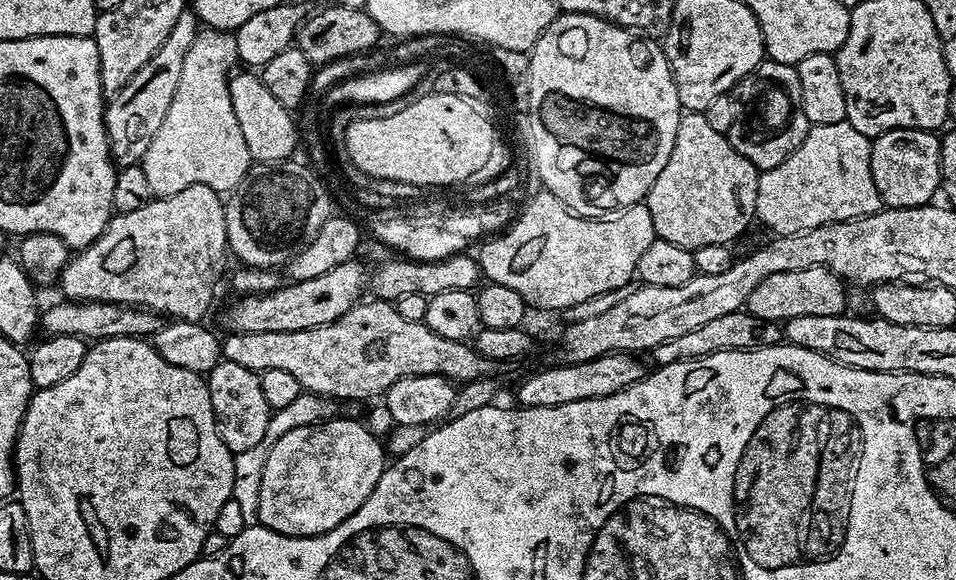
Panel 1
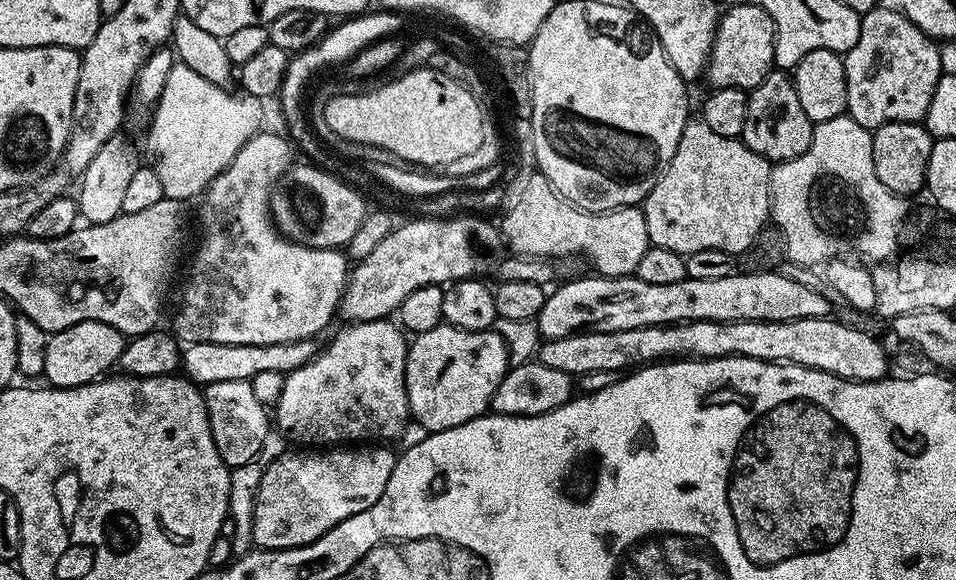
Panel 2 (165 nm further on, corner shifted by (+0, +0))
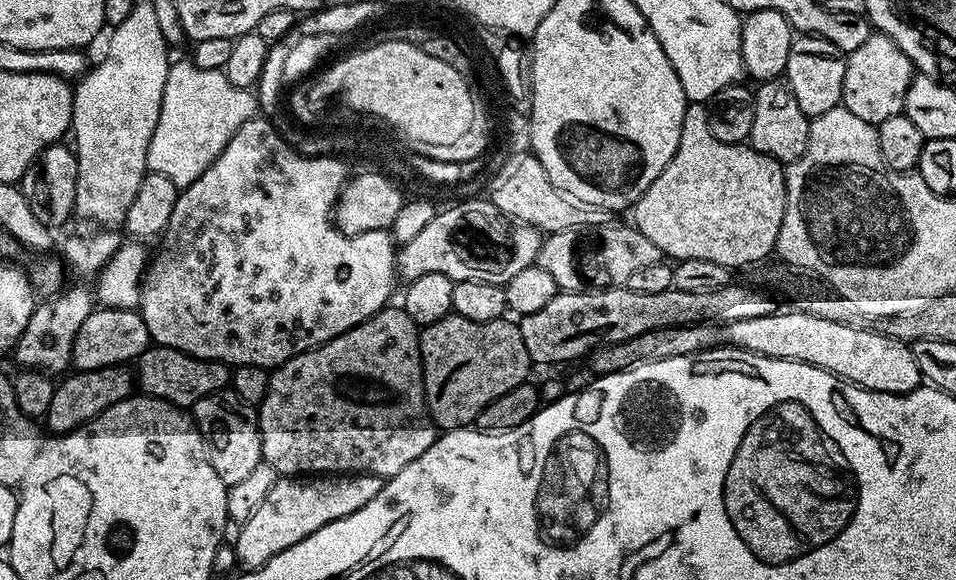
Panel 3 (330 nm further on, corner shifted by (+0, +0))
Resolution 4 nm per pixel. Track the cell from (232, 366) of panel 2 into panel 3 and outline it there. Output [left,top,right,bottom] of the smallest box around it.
[134,346,230,406]

